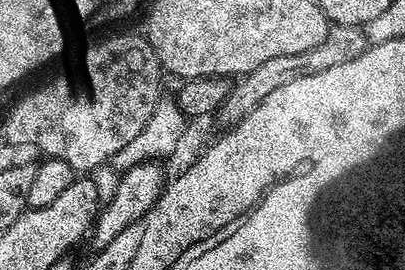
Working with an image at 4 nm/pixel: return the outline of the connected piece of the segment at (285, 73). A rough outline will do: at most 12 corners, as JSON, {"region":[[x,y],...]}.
{"region":[[331,24],[302,54],[238,77],[217,120],[240,124],[273,90],[360,56],[363,28]]}

